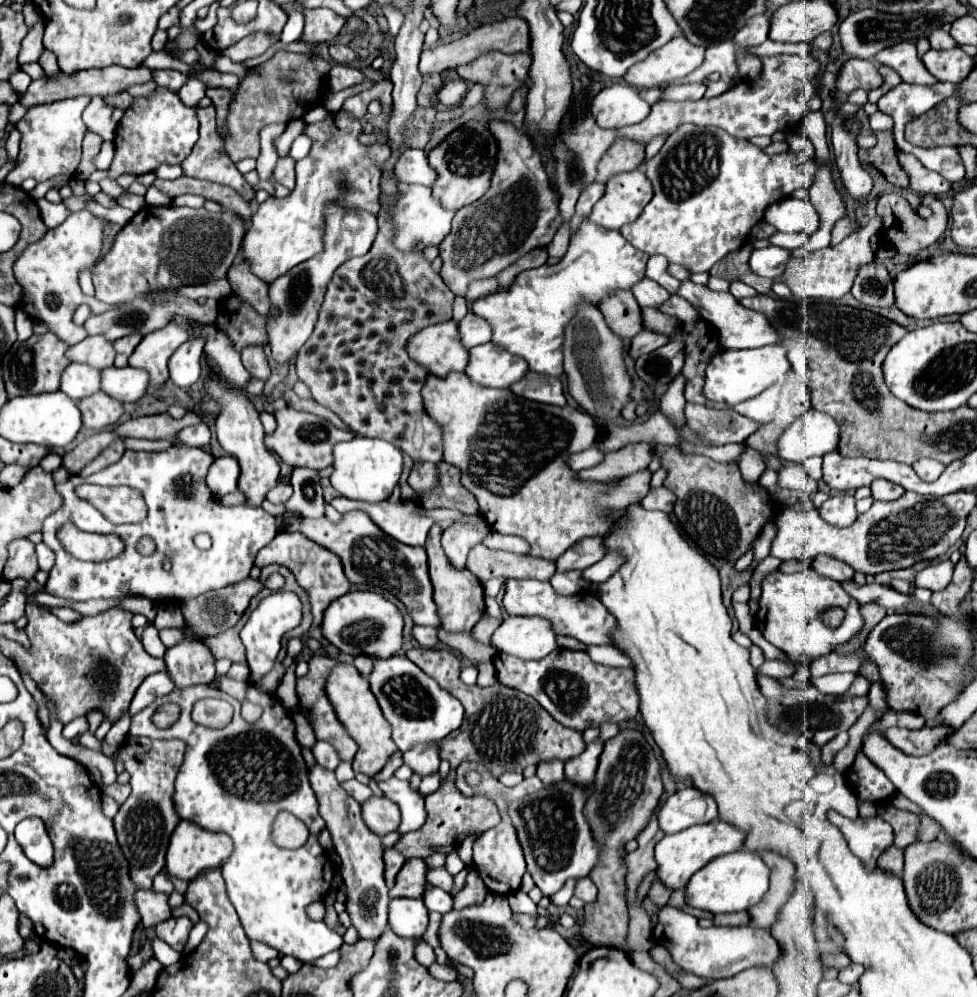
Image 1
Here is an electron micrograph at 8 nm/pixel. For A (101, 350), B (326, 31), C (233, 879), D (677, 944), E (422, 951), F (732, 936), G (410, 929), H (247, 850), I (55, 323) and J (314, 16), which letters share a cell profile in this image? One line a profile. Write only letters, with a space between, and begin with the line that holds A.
A
B J
C H
D F
E
G
I

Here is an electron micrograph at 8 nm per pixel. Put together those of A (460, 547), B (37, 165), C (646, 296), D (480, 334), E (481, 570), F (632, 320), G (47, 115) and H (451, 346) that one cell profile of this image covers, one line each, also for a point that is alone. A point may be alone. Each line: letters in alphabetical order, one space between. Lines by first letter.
A
B G
C
D
E
F
H

